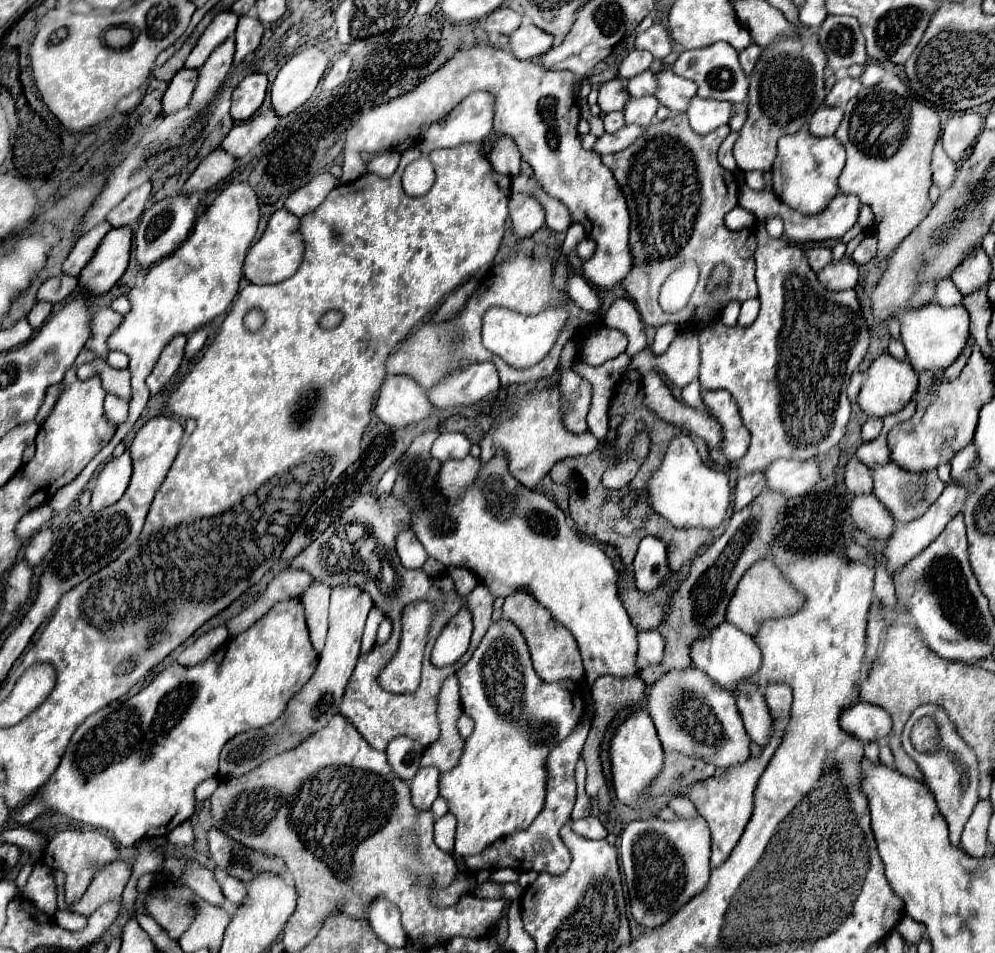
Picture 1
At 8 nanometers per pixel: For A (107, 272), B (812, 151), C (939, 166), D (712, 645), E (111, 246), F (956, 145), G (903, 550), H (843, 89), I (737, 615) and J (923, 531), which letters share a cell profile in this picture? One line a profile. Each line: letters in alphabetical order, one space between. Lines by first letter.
A E
B
C
D
F
G J
H
I

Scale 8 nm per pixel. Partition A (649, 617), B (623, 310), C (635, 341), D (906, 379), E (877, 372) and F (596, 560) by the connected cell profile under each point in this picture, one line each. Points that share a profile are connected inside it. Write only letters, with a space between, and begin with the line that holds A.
A
B C
D E
F

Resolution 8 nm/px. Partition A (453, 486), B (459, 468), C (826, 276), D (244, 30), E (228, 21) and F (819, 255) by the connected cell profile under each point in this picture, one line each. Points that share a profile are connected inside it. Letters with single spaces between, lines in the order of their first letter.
A B
C
D
E
F

